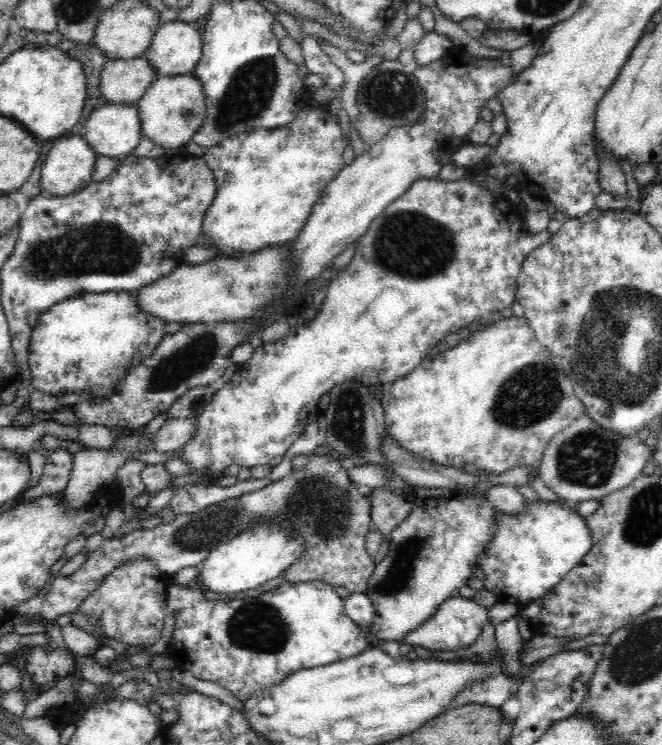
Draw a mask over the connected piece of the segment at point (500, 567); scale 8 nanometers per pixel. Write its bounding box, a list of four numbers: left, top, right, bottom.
[478,500,593,610]

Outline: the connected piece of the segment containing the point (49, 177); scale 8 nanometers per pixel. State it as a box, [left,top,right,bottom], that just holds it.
[41,136,96,197]

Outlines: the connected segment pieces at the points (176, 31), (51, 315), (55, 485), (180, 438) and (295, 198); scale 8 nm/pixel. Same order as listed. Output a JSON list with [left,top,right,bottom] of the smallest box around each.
[[144,20,202,76],[27,290,169,399],[5,446,73,507],[153,416,198,452],[202,103,345,252]]

